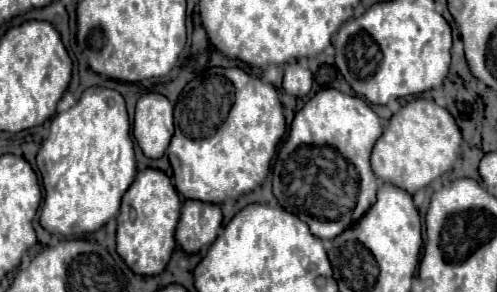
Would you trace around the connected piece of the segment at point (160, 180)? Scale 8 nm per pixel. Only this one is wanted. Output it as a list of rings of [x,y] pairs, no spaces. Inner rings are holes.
[[[144,169],[136,175],[128,193],[122,197],[122,207],[118,215],[116,251],[126,261],[126,265],[138,275],[158,275],[166,269],[176,239],[174,231],[180,217],[180,197],[172,181],[164,171]]]

